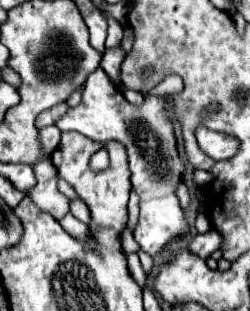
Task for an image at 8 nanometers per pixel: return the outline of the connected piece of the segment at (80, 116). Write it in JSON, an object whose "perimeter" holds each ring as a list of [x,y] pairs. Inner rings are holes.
{"perimeter":[[[99,67],[89,75],[89,79],[83,85],[81,105],[69,107],[69,111],[55,125],[61,131],[77,131],[97,143],[119,141],[127,147],[131,183],[141,197],[141,213],[137,227],[133,229],[133,235],[145,253],[155,257],[163,249],[163,245],[187,233],[187,221],[175,195],[175,187],[181,181],[183,163],[179,161],[175,149],[173,125],[167,117],[163,97],[145,97],[145,105],[141,105],[139,109],[127,103],[127,99],[119,93],[119,89]]]}

